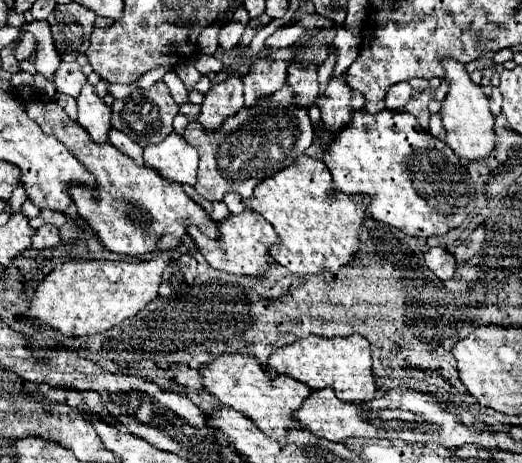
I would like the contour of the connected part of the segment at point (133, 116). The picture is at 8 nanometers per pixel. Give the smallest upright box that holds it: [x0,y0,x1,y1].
[110,81,180,147]

